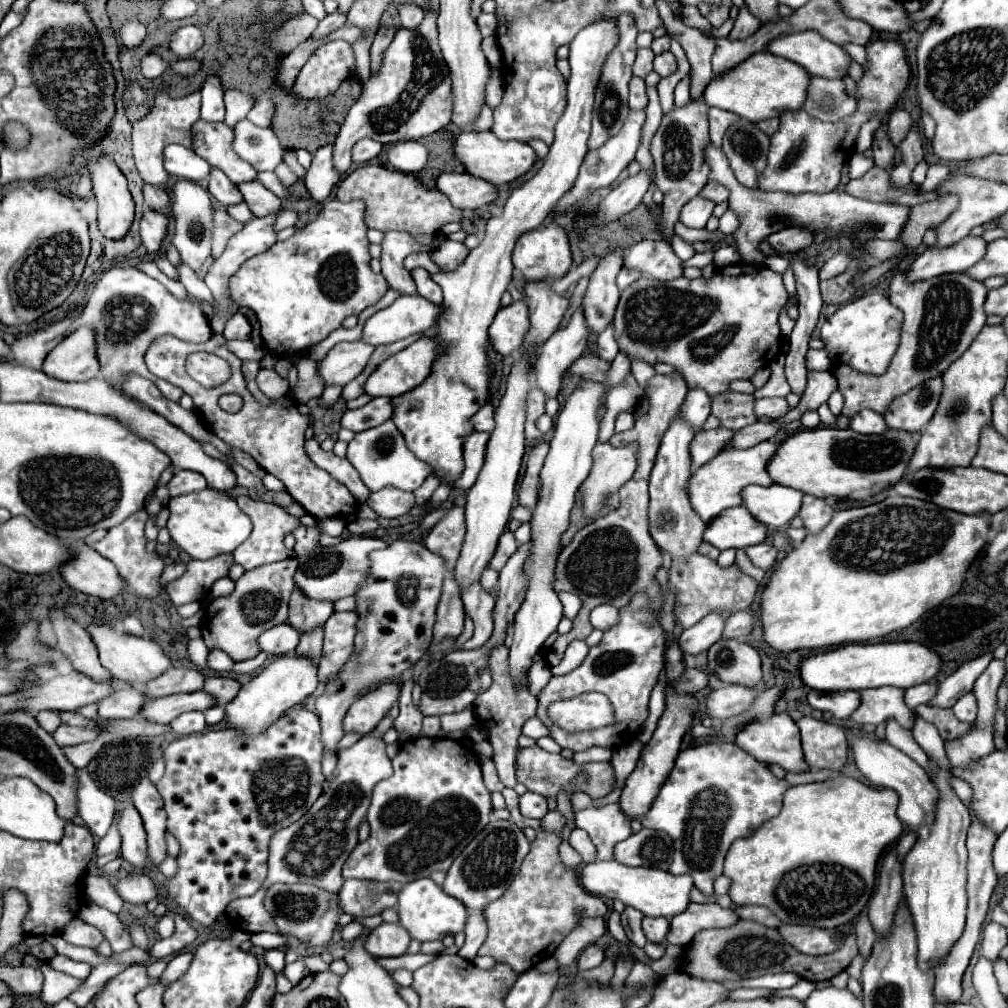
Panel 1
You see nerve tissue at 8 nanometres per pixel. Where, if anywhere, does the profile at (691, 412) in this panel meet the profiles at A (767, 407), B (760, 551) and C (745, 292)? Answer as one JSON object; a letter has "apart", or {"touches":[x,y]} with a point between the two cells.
{"A":"apart","B":"apart","C":{"touches":[704,389]}}

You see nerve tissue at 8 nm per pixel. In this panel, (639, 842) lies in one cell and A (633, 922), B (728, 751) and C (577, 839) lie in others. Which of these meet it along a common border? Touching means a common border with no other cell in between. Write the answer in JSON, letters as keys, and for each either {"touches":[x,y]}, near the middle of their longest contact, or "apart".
{"A":"apart","B":{"touches":[668,836]},"C":"apart"}

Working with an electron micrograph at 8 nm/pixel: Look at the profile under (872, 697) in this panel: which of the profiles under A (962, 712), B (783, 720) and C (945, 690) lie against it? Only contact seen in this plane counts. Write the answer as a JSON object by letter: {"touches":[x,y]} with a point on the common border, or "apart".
{"A":"apart","B":"apart","C":"apart"}

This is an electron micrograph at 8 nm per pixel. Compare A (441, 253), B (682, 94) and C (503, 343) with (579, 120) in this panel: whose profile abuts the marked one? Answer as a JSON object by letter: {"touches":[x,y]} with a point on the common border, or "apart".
{"A":{"touches":[458,267]},"B":"apart","C":{"touches":[492,321]}}

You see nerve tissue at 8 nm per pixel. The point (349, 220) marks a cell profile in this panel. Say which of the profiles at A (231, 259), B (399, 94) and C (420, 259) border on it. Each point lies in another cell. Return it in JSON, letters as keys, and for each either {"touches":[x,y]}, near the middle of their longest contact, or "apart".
{"A":{"touches":[244,262]},"B":"apart","C":"apart"}

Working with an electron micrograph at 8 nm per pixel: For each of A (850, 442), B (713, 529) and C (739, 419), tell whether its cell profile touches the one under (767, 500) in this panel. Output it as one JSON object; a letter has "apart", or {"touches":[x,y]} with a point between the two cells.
{"A":{"touches":[789,486]},"B":{"touches":[756,518]},"C":"apart"}

